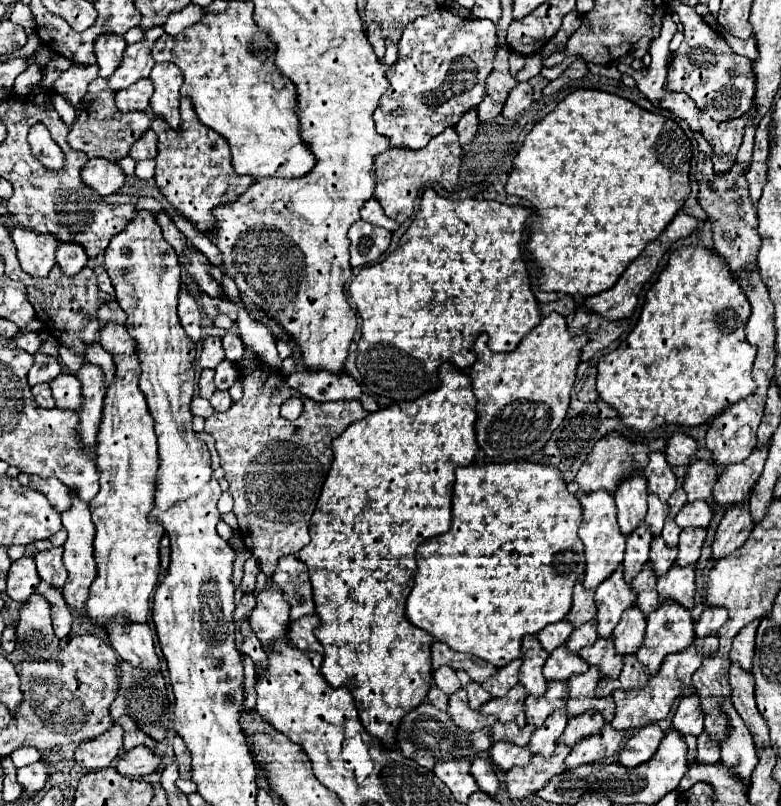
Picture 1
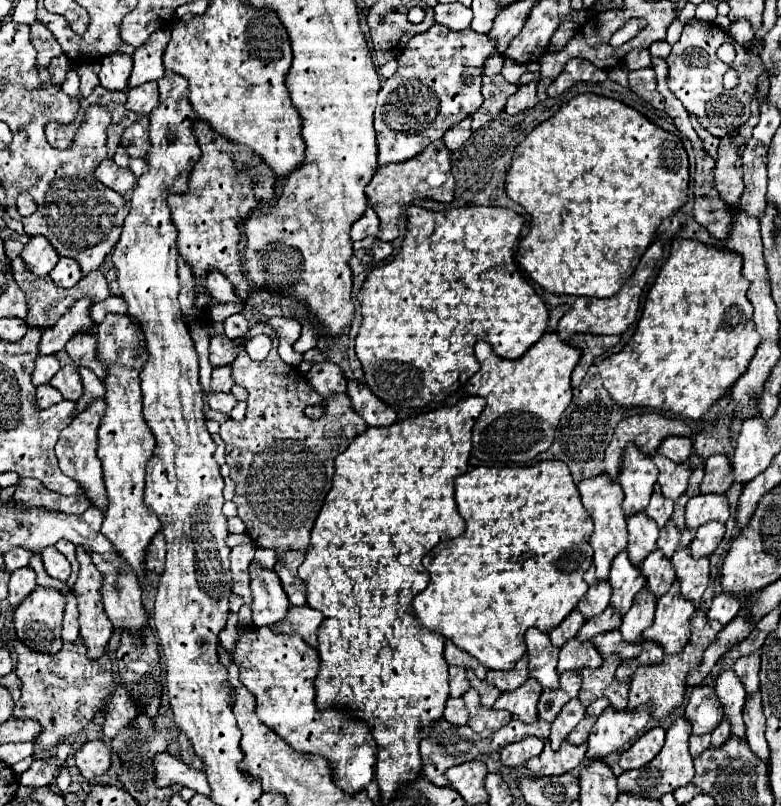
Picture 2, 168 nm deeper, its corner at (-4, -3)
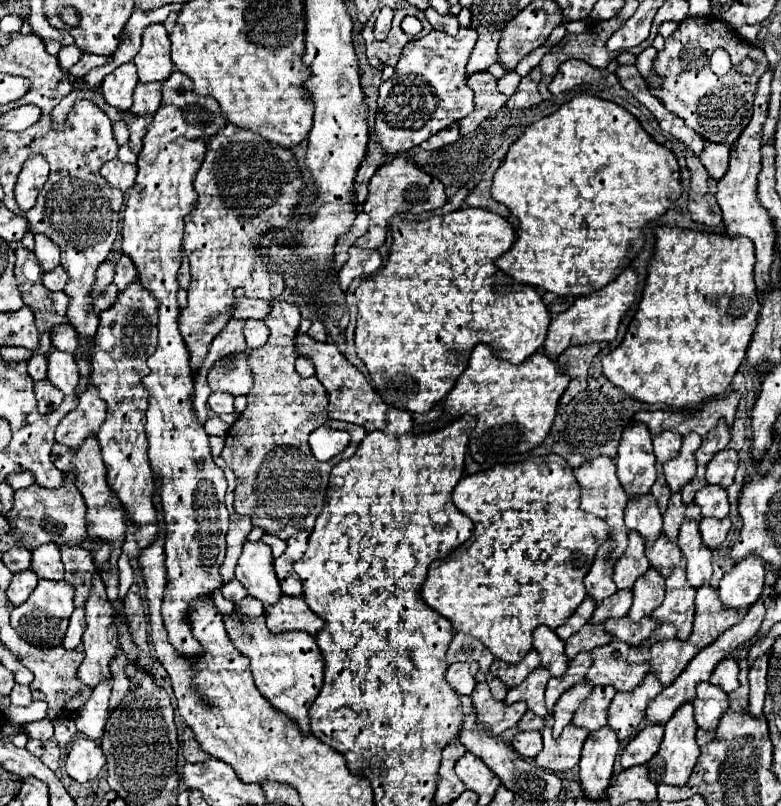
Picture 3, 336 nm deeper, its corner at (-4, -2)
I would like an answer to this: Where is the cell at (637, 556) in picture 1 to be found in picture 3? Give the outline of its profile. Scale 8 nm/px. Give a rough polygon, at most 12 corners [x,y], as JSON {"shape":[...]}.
{"shape":[[653,495],[631,499],[625,525],[647,545],[661,535],[661,513]]}

